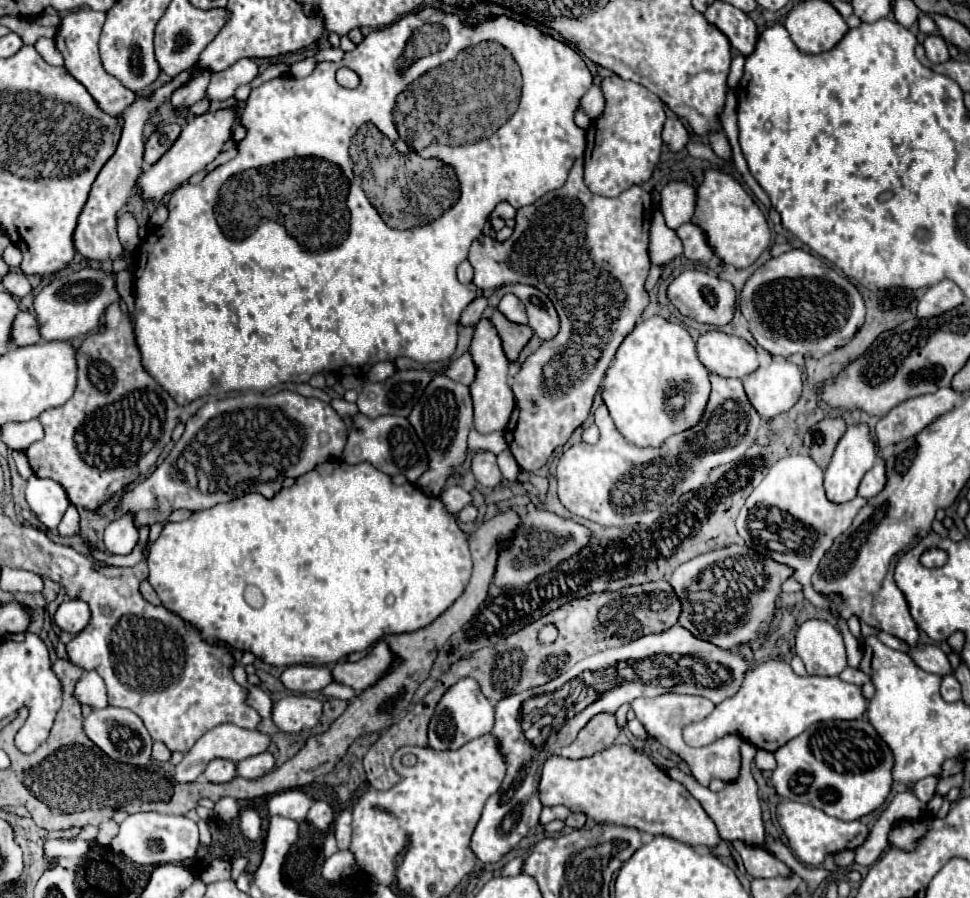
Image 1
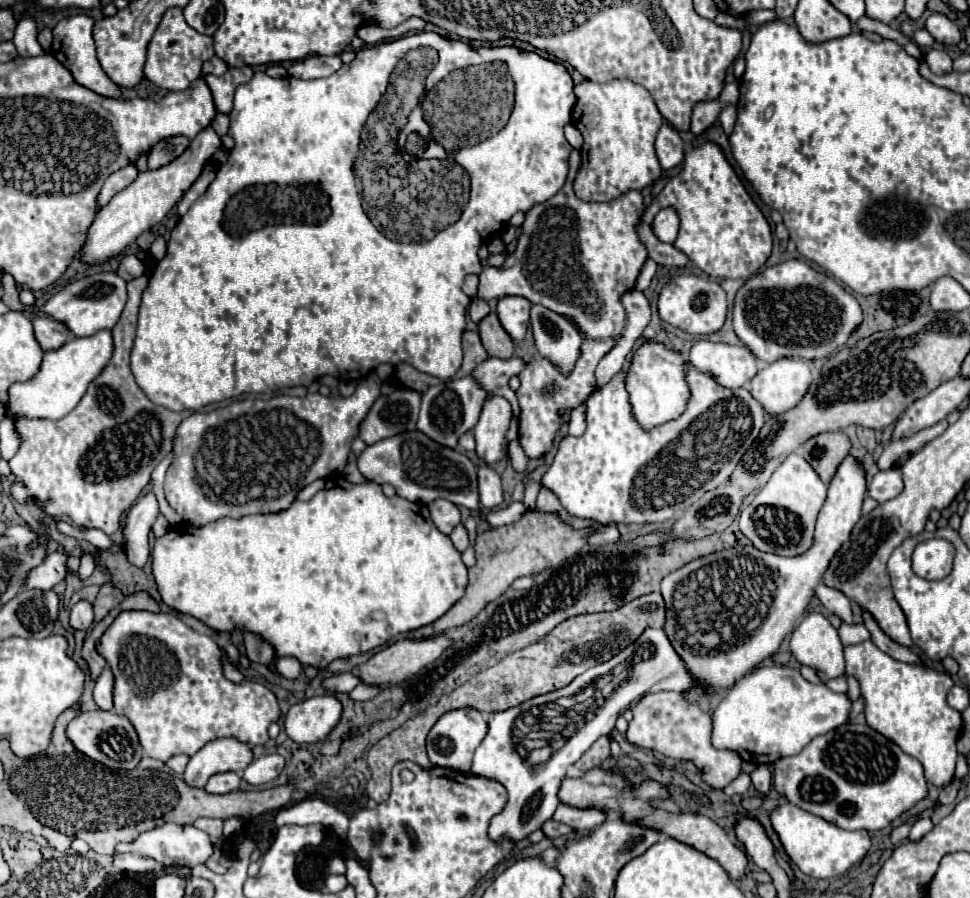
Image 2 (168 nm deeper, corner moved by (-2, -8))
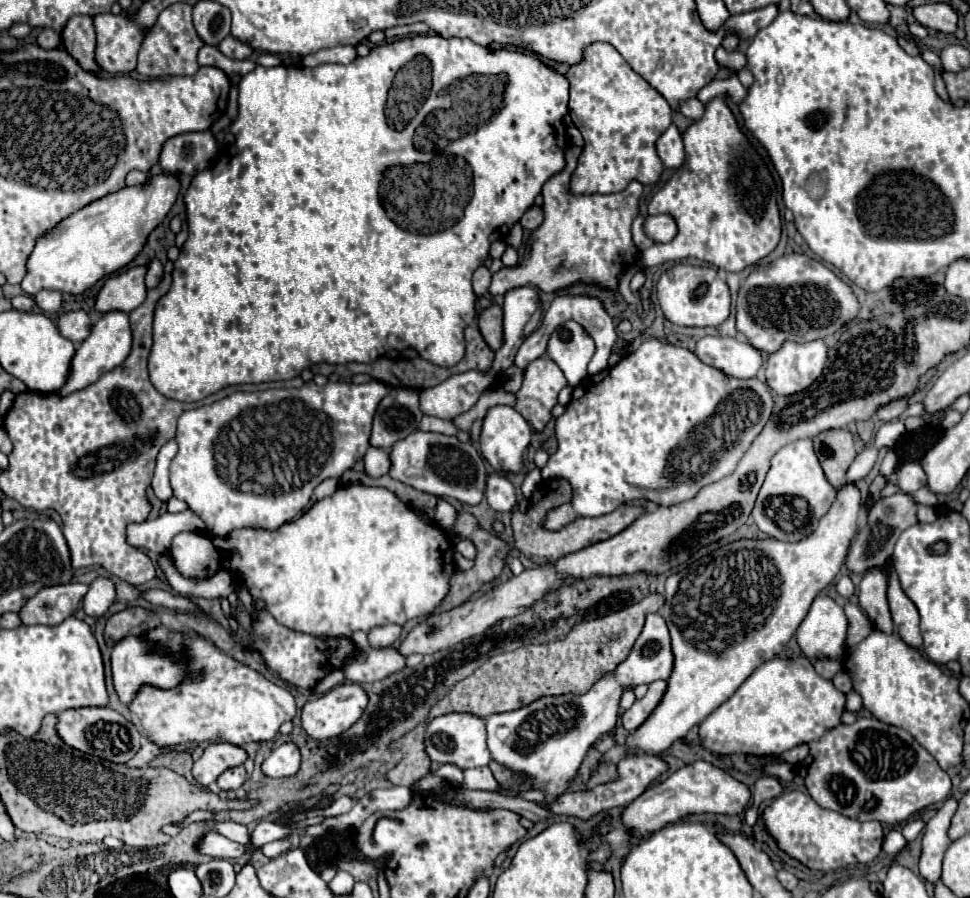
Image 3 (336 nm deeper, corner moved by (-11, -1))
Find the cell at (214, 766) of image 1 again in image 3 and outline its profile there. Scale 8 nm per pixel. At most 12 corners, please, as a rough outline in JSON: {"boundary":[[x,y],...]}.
{"boundary":[[245,767],[227,769],[219,775],[217,787],[239,789],[245,781]]}

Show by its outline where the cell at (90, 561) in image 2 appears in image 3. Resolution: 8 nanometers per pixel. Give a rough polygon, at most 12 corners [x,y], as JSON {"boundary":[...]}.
{"boundary":[[89,585],[41,589],[19,611],[23,625],[57,625]]}

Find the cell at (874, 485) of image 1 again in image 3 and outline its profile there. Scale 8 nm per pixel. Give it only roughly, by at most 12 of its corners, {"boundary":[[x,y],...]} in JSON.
{"boundary":[[919,463],[899,467],[889,481],[903,493],[913,493],[927,485],[927,475]]}

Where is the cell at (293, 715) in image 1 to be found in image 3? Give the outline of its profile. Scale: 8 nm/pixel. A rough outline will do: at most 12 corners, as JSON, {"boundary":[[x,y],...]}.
{"boundary":[[343,683],[305,703],[303,729],[337,737],[363,715],[369,697]]}

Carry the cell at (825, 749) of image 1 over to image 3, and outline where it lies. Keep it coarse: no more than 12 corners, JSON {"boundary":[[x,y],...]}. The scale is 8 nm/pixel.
{"boundary":[[857,719],[811,743],[825,809],[903,823],[949,775],[905,731]]}

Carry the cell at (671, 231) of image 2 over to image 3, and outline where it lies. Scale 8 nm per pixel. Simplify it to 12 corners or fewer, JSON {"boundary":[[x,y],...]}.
{"boundary":[[671,215],[645,219],[643,231],[653,243],[669,243],[677,235]]}

